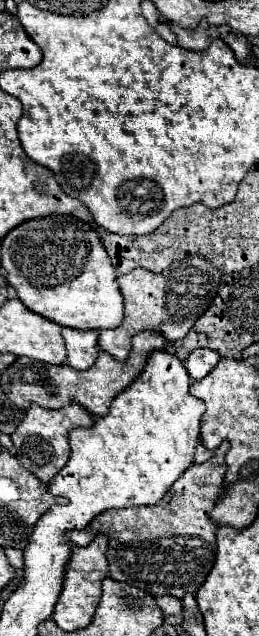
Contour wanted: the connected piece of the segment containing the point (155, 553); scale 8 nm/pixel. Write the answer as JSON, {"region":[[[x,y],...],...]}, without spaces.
{"region":[[[223,441],[209,461],[189,467],[187,473],[169,489],[167,497],[159,501],[159,505],[113,509],[105,515],[101,513],[87,529],[69,533],[71,543],[85,547],[97,537],[97,533],[103,533],[111,539],[107,559],[113,579],[145,589],[153,597],[173,595],[181,599],[187,593],[195,595],[215,563],[217,525],[211,521],[209,513],[225,491],[227,451],[229,441]]]}

